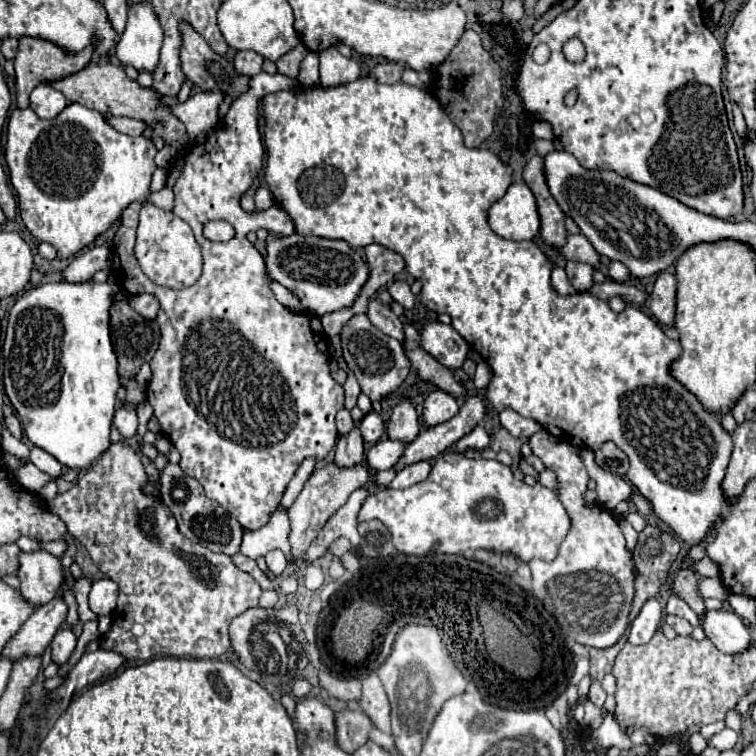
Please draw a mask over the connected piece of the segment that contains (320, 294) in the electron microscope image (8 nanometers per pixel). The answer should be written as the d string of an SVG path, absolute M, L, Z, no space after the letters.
M280 236L266 246L266 274L278 280L294 296L298 296L302 310L310 316L324 316L328 312L350 308L370 276L370 268L362 252L344 240L328 240L318 236Z

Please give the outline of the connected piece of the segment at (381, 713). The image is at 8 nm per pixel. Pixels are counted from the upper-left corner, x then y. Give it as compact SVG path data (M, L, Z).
M372 672L362 680L362 710L370 716L372 724L386 734L392 734L390 728L390 702L380 678Z

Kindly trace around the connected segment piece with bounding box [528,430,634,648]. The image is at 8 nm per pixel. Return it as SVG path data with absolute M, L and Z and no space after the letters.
M540 430L530 438L532 452L554 470L558 476L558 498L570 514L572 528L560 546L560 554L552 562L532 560L532 584L534 596L540 598L558 620L566 636L578 644L592 648L614 646L626 626L634 598L634 562L632 554L624 546L624 538L612 512L598 506L584 504L584 492L588 484L586 468L568 442L550 442L548 432Z

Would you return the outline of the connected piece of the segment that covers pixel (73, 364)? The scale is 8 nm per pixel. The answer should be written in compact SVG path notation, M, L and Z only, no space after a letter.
M54 282L54 284L44 284L38 288L32 288L28 292L24 292L16 304L10 310L8 316L8 328L6 328L6 338L4 338L4 346L2 346L2 356L4 356L4 390L12 402L12 406L16 408L20 420L22 420L22 428L26 438L46 450L48 454L52 454L62 466L68 466L72 470L82 470L88 468L96 458L100 458L108 446L110 446L110 426L112 426L112 416L116 410L116 392L120 388L120 378L118 378L118 362L116 362L116 354L112 348L112 340L110 340L110 296L112 292L118 290L116 284L96 284L96 282L82 282L82 284L72 284L72 282Z

